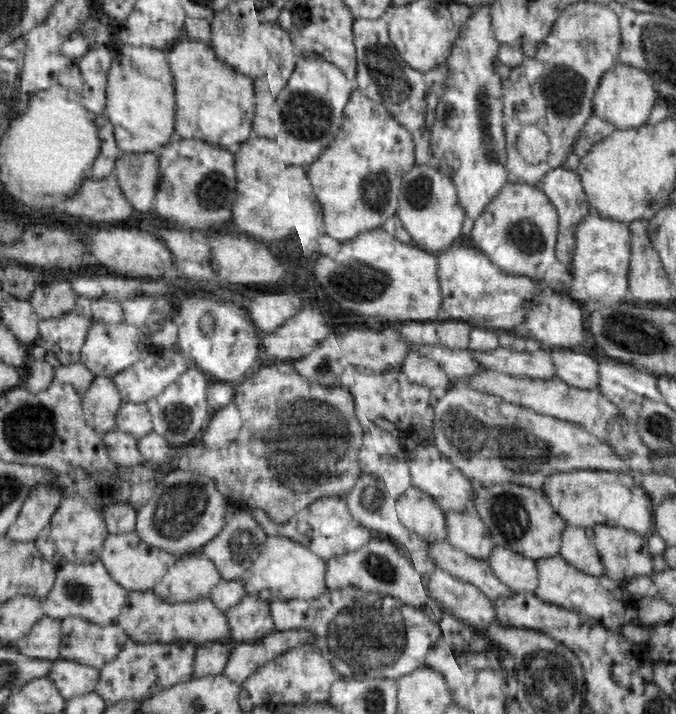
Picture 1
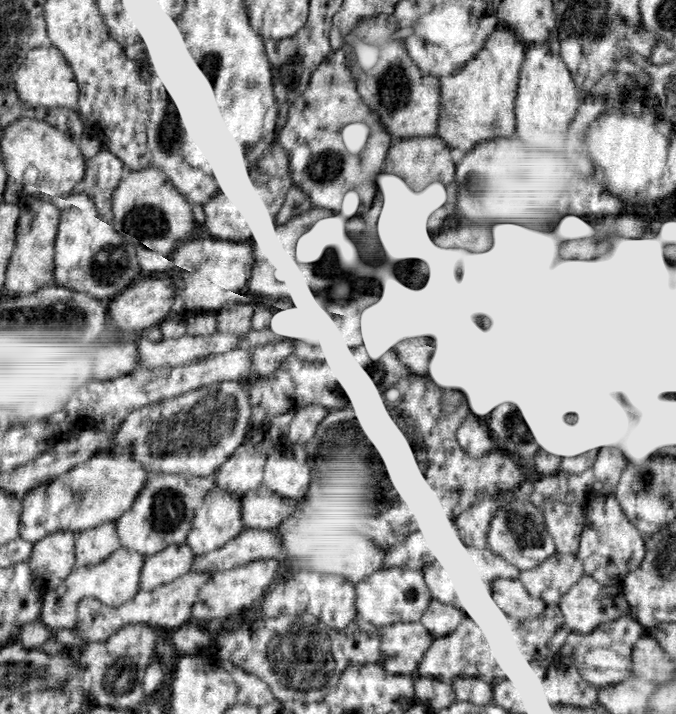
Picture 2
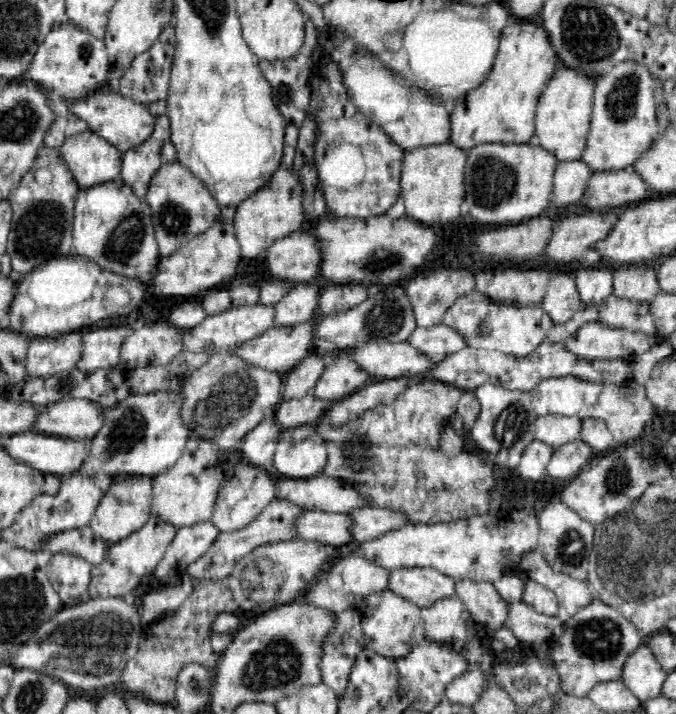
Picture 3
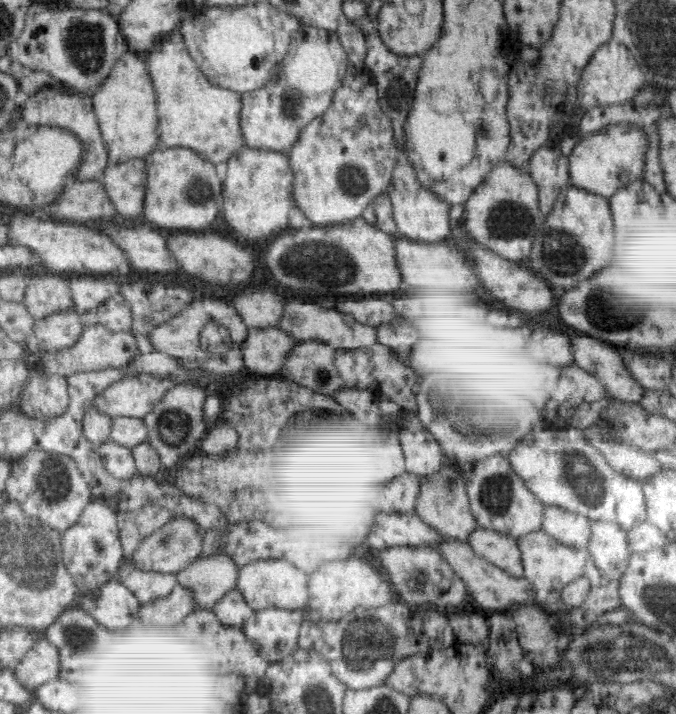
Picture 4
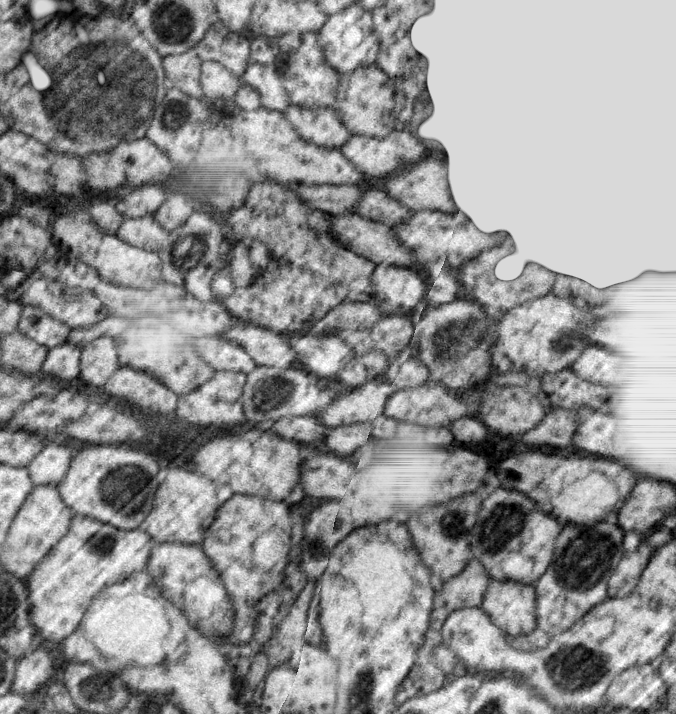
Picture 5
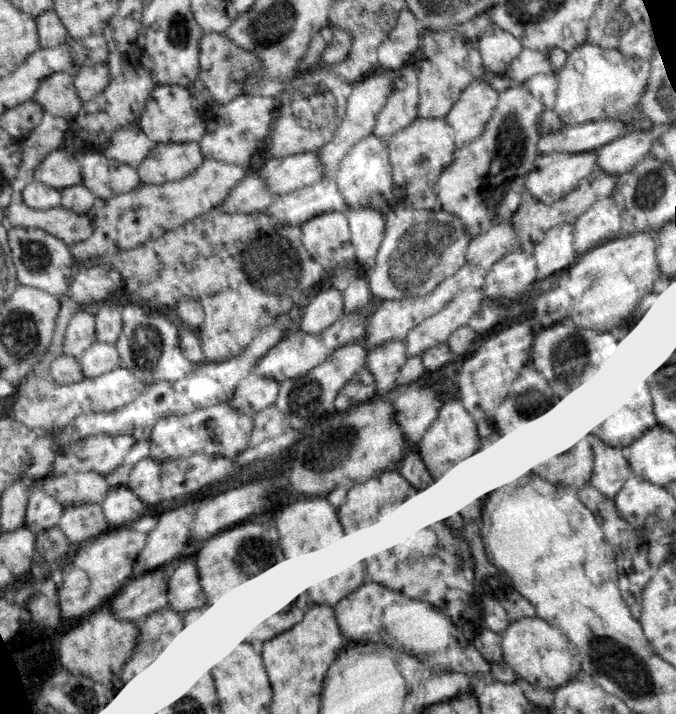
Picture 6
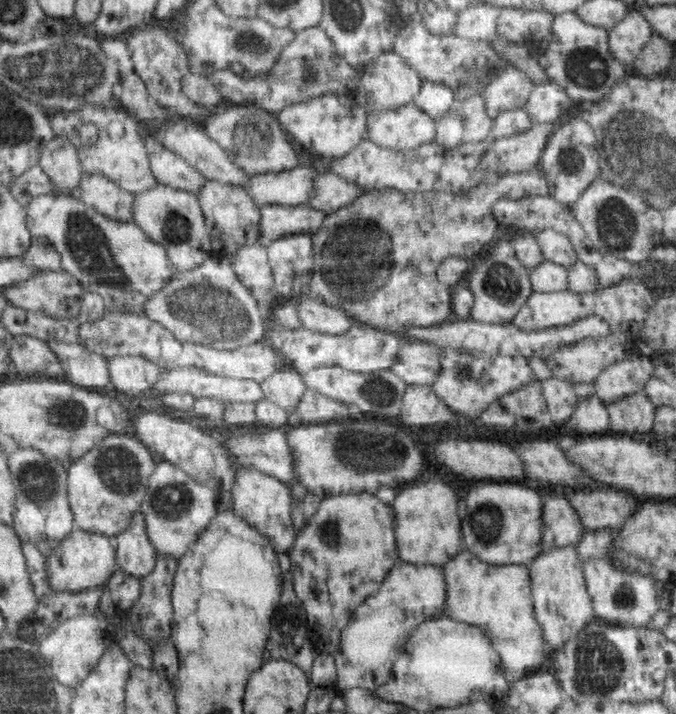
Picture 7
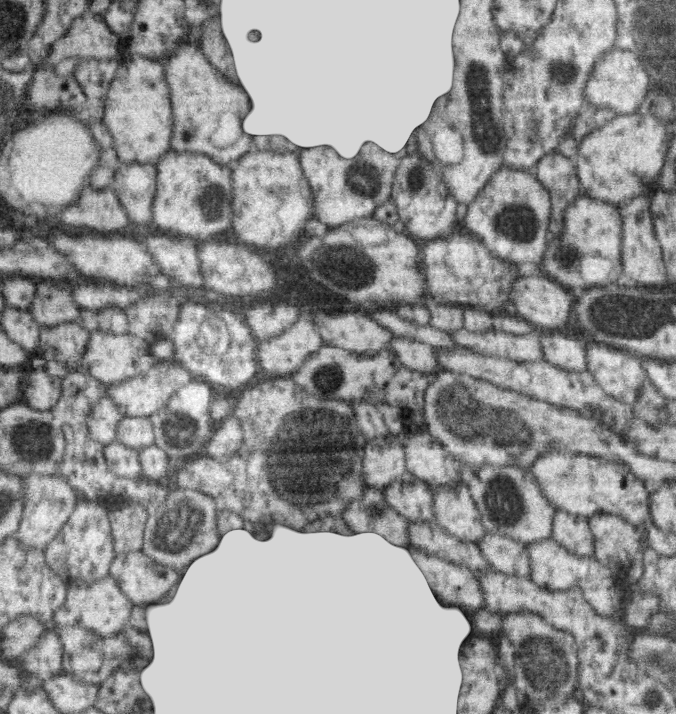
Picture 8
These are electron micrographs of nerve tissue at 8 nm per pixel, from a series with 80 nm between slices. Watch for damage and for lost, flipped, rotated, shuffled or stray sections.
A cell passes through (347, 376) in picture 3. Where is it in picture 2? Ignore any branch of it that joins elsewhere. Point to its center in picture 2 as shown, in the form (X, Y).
(306, 419)

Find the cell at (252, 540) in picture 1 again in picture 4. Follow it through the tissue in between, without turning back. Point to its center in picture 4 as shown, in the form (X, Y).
(209, 578)

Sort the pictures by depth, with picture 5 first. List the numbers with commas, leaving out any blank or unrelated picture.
5, 3, 6, 7, 4, 2, 8, 1

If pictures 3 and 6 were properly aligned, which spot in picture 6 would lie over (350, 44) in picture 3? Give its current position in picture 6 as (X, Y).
(451, 656)

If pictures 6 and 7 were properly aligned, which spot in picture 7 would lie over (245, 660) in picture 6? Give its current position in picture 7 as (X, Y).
(551, 573)

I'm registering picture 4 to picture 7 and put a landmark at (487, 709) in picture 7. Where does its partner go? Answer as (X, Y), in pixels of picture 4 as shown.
(197, 1)

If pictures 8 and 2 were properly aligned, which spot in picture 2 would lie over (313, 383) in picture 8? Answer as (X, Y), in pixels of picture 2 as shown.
(382, 381)

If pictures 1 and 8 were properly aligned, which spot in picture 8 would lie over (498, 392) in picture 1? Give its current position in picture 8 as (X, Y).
(494, 379)

